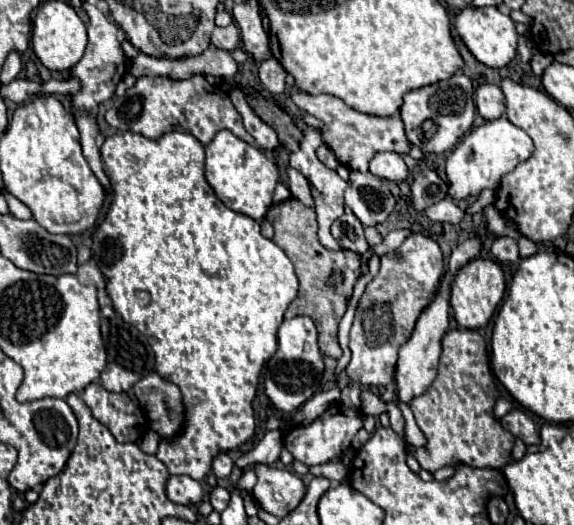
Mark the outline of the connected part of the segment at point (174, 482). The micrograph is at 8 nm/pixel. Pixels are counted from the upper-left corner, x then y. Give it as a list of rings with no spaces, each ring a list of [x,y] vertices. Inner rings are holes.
[[[170,476],[168,486],[166,486],[168,498],[176,504],[198,504],[204,498],[204,488],[198,480],[190,478],[190,476]]]

